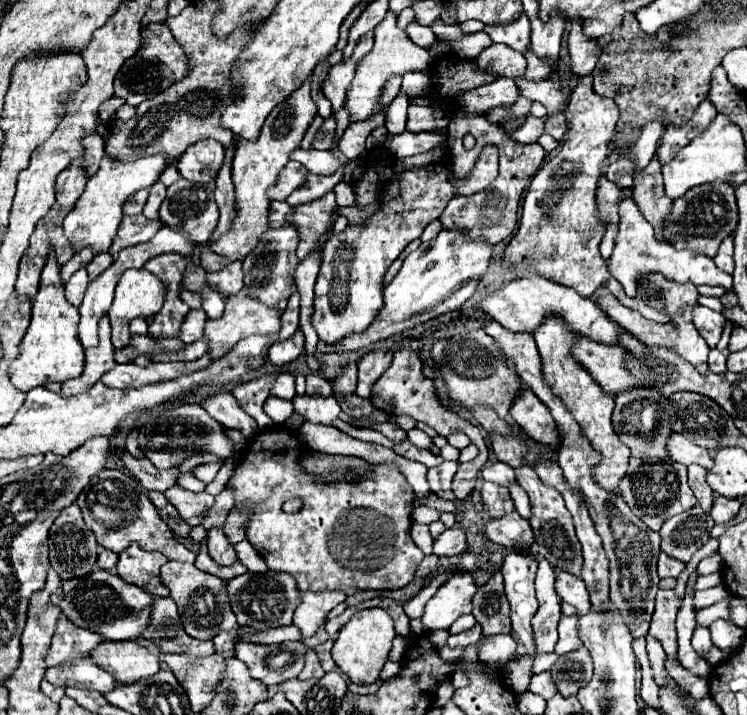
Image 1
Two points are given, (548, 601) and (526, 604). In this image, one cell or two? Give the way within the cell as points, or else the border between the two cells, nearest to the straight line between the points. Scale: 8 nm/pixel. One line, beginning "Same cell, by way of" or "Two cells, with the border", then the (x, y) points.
Two cells, with the border (539, 559), (538, 571), (534, 582), (539, 610), (535, 613), (531, 625), (534, 631), (536, 652), (538, 654), (554, 654)

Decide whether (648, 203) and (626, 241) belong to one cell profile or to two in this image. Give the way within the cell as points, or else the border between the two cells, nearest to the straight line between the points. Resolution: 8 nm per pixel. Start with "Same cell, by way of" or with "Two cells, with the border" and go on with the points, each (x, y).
Two cells, with the border (633, 198), (645, 219), (653, 226), (656, 238), (660, 242), (669, 244)

